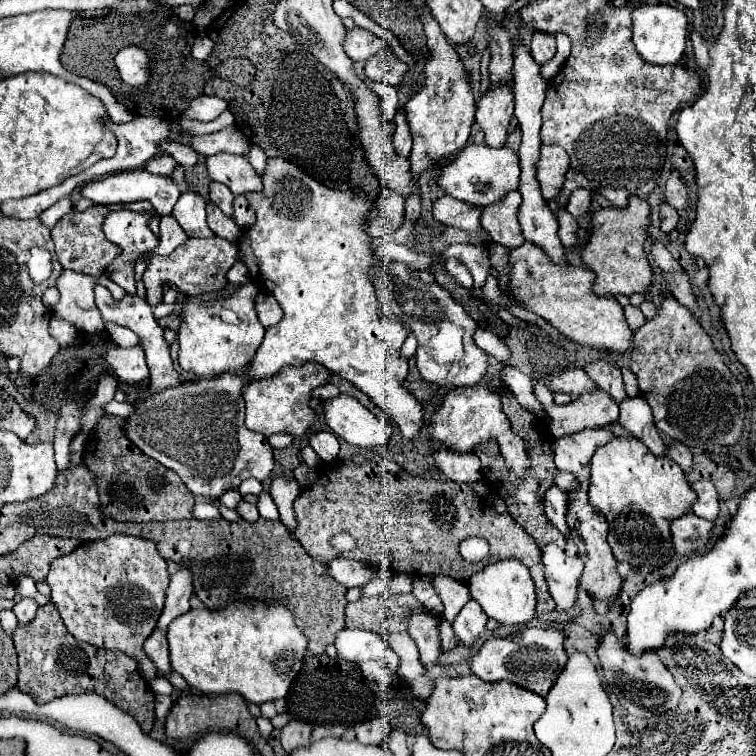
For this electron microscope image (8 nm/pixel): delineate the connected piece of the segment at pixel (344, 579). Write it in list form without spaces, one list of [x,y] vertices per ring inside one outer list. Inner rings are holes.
[[[336,557],[334,561],[330,561],[328,571],[344,587],[364,585],[374,577],[374,567],[372,565],[360,563],[360,561],[354,559],[344,559],[344,557]]]

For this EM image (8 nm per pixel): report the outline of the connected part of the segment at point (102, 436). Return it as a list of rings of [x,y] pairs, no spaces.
[[[104,417],[92,429],[86,449],[82,453],[84,465],[96,479],[100,511],[116,521],[176,521],[190,519],[194,495],[182,483],[178,473],[166,469],[162,463],[146,457],[122,433],[122,417]]]

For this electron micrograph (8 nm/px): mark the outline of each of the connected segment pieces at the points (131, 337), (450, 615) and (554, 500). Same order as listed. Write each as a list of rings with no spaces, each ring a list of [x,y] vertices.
[[[106,323],[106,331],[108,335],[112,337],[112,341],[118,345],[118,347],[140,347],[140,339],[138,335],[134,335],[134,331],[130,331],[128,327],[120,327],[120,325],[112,325],[112,323]]]
[[[428,575],[428,579],[434,583],[434,589],[438,591],[438,597],[444,603],[444,619],[450,623],[458,615],[458,611],[470,601],[470,591],[464,583],[458,583],[456,579],[442,577],[442,575]]]
[[[552,485],[550,489],[546,489],[544,493],[544,509],[546,509],[546,517],[554,523],[554,527],[562,533],[562,535],[570,535],[570,529],[568,529],[568,523],[566,523],[566,505],[568,505],[568,495]]]

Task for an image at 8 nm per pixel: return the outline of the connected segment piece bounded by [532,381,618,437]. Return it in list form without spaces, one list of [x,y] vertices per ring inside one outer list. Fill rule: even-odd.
[[[532,381],[532,391],[534,391],[536,399],[542,403],[542,407],[546,409],[546,413],[550,415],[548,429],[550,429],[550,433],[552,433],[554,437],[572,435],[572,433],[578,433],[578,431],[582,431],[582,429],[604,427],[604,425],[614,423],[614,421],[618,419],[618,403],[614,403],[614,399],[610,399],[610,395],[606,395],[606,391],[602,391],[602,389],[586,391],[586,393],[582,393],[578,399],[574,399],[574,401],[568,403],[568,405],[556,405],[552,391],[550,391],[542,381]]]

